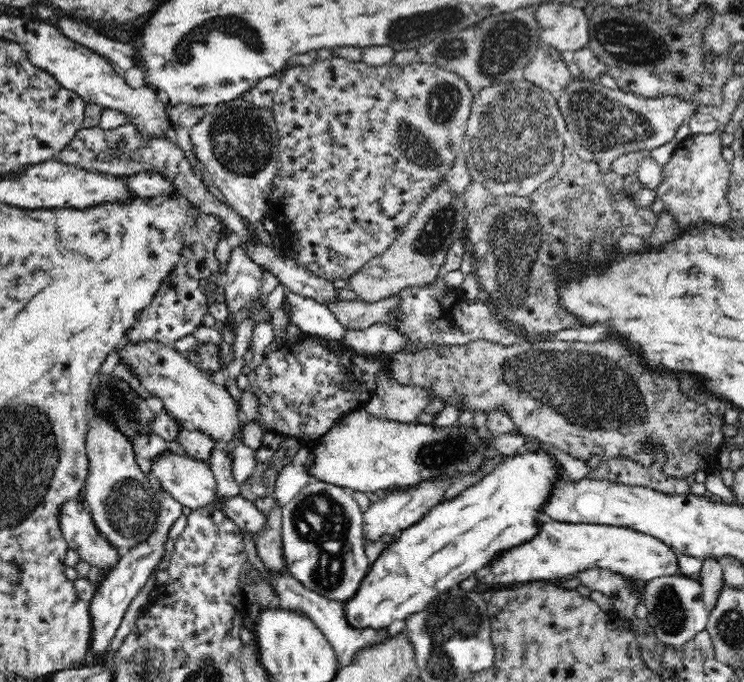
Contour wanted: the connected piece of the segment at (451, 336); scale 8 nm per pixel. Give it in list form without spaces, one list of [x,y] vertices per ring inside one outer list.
[[[438,278],[426,287],[408,287],[400,290],[399,294],[396,294],[396,297],[400,297],[398,320],[396,324],[390,324],[390,327],[404,333],[412,343],[420,341],[420,344],[427,346],[463,345],[480,339],[510,346],[523,341],[515,331],[501,325],[492,308],[487,305],[485,297],[481,295],[475,302],[463,299],[455,303],[456,292],[444,286],[444,283],[443,278]]]

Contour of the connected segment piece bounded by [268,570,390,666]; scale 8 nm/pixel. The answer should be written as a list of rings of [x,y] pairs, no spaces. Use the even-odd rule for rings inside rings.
[[[268,570],[268,577],[270,577],[272,586],[275,587],[276,597],[280,599],[281,608],[288,611],[296,611],[312,620],[312,623],[324,633],[327,641],[333,646],[337,654],[339,666],[348,666],[348,664],[354,660],[354,654],[356,654],[356,652],[360,652],[360,650],[364,650],[364,648],[370,648],[370,646],[374,646],[376,642],[382,642],[382,640],[388,640],[388,638],[390,638],[390,632],[388,632],[387,628],[354,628],[352,625],[348,625],[344,603],[342,601],[333,601],[320,596],[314,591],[308,590],[292,575],[275,574],[275,572],[269,572]]]

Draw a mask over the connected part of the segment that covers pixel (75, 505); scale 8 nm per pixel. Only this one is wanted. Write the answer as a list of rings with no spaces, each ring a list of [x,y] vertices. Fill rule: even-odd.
[[[81,499],[65,502],[61,508],[62,534],[71,550],[90,566],[111,570],[120,561],[121,552],[100,533],[93,516]]]

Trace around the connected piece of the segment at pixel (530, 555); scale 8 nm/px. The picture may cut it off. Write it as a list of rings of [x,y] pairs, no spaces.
[[[555,519],[544,522],[544,530],[539,531],[540,538],[536,538],[536,542],[514,547],[508,558],[500,558],[500,562],[492,561],[491,572],[479,578],[480,584],[497,586],[515,582],[550,581],[592,568],[610,570],[643,584],[660,576],[680,575],[679,555],[658,538],[640,531],[618,526],[560,522]]]

